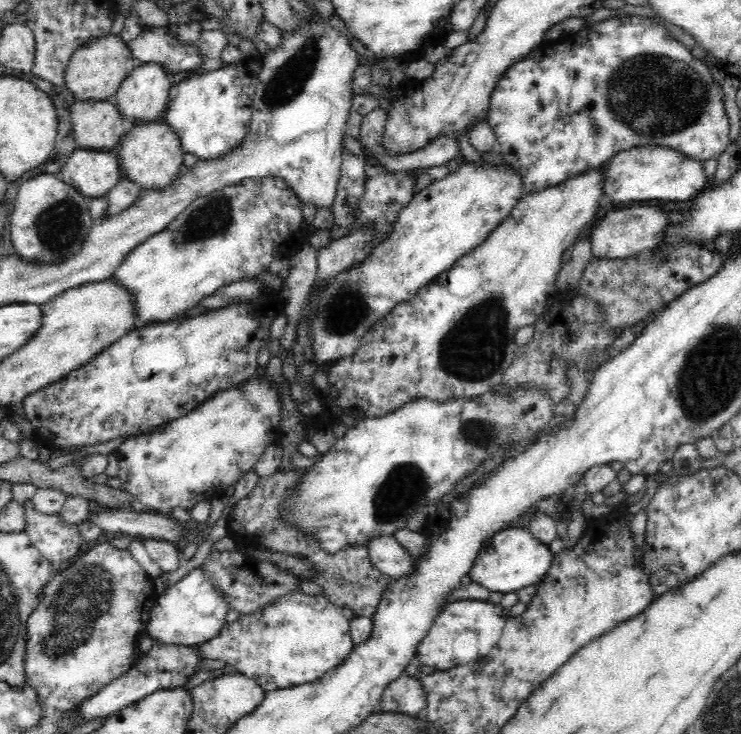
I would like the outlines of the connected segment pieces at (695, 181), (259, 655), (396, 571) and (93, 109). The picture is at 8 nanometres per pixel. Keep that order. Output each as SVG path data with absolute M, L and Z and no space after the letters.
M636 146L622 150L605 166L603 194L614 202L648 202L648 200L672 200L684 202L700 194L711 178L704 172L701 160L686 157L667 146Z
M297 588L278 596L272 604L264 604L236 621L227 622L208 642L198 644L200 657L223 660L238 674L254 679L266 693L318 681L334 666L342 664L352 652L353 642L349 635L349 620L342 615L343 607L332 604L323 594L302 593Z
M382 534L373 538L367 548L372 564L391 580L406 576L406 572L412 570L411 554L392 535Z
M111 98L102 101L76 101L71 110L71 124L75 146L80 149L110 150L119 147L127 131L127 122L119 114L115 101Z

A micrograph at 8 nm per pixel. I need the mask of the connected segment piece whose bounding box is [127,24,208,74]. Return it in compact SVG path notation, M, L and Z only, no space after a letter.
M172 24L144 27L136 38L127 42L131 55L142 63L159 62L169 74L198 70L208 59L199 52L198 40L182 43L175 29Z

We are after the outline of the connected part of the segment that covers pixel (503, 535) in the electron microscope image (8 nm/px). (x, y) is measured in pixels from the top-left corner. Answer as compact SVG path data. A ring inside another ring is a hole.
M512 526L492 535L480 548L469 570L468 581L474 580L492 592L517 592L534 588L549 571L553 561L548 544L540 542L526 527Z

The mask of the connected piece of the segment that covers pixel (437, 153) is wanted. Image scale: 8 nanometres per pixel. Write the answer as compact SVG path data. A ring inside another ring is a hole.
M438 136L422 148L402 156L382 154L382 146L376 148L377 161L388 170L412 170L412 168L430 168L430 166L447 166L450 160L460 156L455 137Z

